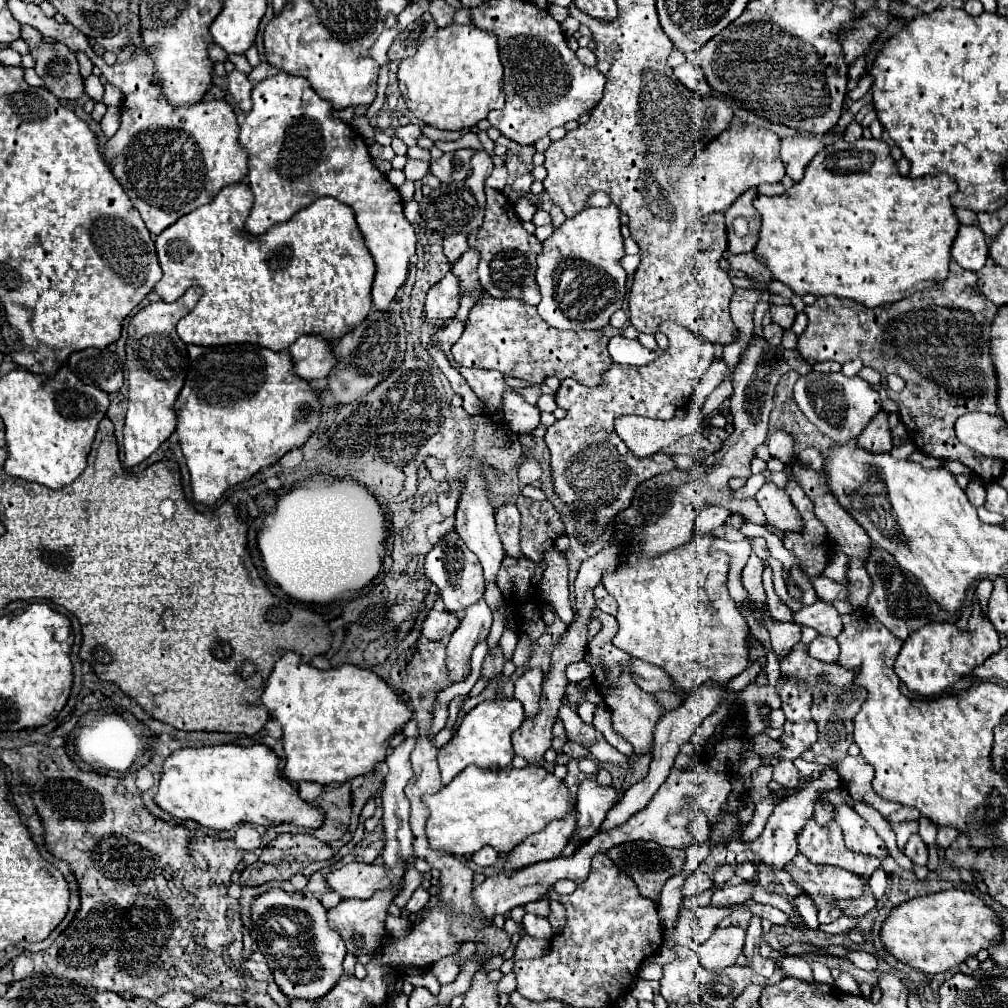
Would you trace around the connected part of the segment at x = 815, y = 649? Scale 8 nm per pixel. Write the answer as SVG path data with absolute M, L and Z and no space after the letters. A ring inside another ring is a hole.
M816 636L808 648L806 648L808 656L816 658L816 660L822 660L822 662L836 662L838 660L838 642L836 640L830 640L826 636Z

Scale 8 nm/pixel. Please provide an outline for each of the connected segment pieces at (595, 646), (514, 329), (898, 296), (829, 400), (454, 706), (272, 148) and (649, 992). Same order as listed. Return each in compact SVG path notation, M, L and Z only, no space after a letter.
M594 608L592 612L592 618L594 620L600 620L602 628L600 632L594 636L594 640L588 644L588 650L586 650L586 662L592 664L594 668L594 676L592 676L592 682L596 686L596 690L602 694L606 706L610 708L612 712L612 726L614 730L632 744L634 748L634 754L640 756L640 754L650 754L654 750L654 726L658 724L658 720L662 718L664 714L664 708L662 704L654 698L654 694L648 694L644 692L636 682L634 682L634 674L630 670L630 654L626 654L624 650L616 648L612 642L610 642L610 634L614 634L618 630L618 624L616 624L616 618L610 616Z
M480 298L470 310L464 336L452 346L450 352L460 366L498 370L504 376L522 378L530 384L540 384L544 378L556 376L560 380L574 378L580 384L594 386L606 366L612 364L606 346L608 338L600 330L572 332L550 328L538 316L536 306L522 300Z
M860 138L858 142L844 142L844 140L836 140L834 144L828 144L824 150L820 150L812 162L806 166L804 178L794 184L788 192L784 192L784 196L764 196L758 194L754 198L754 208L760 212L762 216L762 226L760 226L760 240L754 248L756 258L772 272L772 276L776 280L780 280L782 284L790 286L792 292L796 296L806 296L806 294L814 294L814 296L838 296L838 298L852 298L856 302L862 302L868 308L876 308L882 304L892 304L898 300L904 300L908 296L912 296L918 290L930 288L934 286L938 280L944 280L948 276L948 264L950 264L950 246L956 238L958 232L958 218L954 216L952 204L950 204L950 194L956 192L954 180L950 180L946 174L932 174L932 176L920 176L920 178L908 178L908 176L900 176L896 170L896 164L892 162L890 156L890 146L884 140L866 140Z
M810 372L806 376L800 376L794 384L794 400L804 416L834 442L858 438L862 428L866 428L866 424L882 408L880 394L864 378L848 378L842 372Z
M461 695L455 697L449 704L449 717L447 720L447 725L454 727L458 719L458 713L460 710L460 704L468 698L467 695Z
M280 72L264 78L254 86L252 110L246 116L246 122L240 126L238 140L240 146L248 152L248 178L250 190L254 194L254 206L246 218L246 232L252 236L266 234L272 226L290 220L294 212L306 208L320 196L332 196L338 202L348 204L356 214L356 222L376 264L376 278L372 284L374 308L386 310L408 276L410 256L416 252L416 234L412 224L404 218L402 198L398 190L372 164L364 138L356 134L348 124L332 118L330 102L320 98L306 78Z
M636 980L636 984L630 988L630 994L636 998L636 1000L648 1000L652 1002L658 994L660 994L660 982L652 980Z

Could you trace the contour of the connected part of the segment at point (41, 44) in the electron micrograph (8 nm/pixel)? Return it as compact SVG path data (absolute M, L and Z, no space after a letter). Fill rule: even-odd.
M22 26L20 34L30 46L30 56L36 60L34 70L46 88L60 100L80 98L84 94L84 80L74 52L62 42L46 42L34 26Z

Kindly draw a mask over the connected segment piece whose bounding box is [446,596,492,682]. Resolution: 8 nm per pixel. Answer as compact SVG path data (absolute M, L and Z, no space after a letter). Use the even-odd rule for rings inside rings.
M482 596L476 604L466 608L460 626L452 632L448 640L446 664L450 668L450 678L454 682L460 682L470 674L470 668L466 664L472 654L472 648L488 636L490 626L492 626L492 610Z

